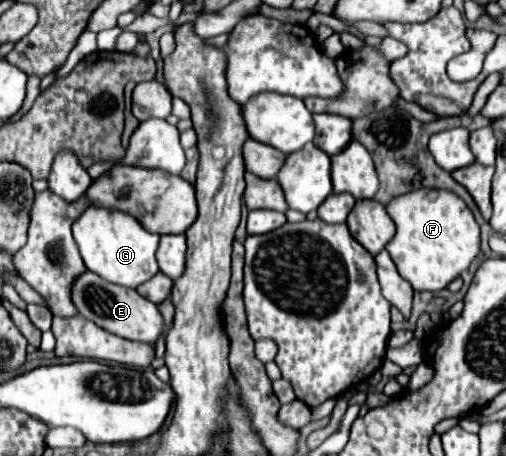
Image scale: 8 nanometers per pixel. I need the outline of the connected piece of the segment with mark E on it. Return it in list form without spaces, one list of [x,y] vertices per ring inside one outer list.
[[[85,271],[83,275],[79,275],[79,279],[73,281],[73,287],[71,287],[71,299],[73,299],[73,305],[77,307],[77,311],[85,319],[91,319],[99,327],[103,327],[119,337],[125,337],[131,341],[155,343],[163,331],[163,319],[161,319],[161,313],[155,303],[141,297],[135,289],[127,289],[127,287],[101,279],[97,273]]]

